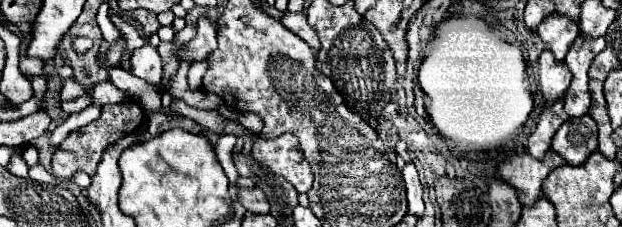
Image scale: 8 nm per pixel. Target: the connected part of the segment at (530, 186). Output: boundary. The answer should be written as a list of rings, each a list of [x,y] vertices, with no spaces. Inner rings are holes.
[[[548,150],[544,160],[536,160],[530,154],[516,154],[498,166],[498,176],[516,188],[522,206],[532,206],[540,196],[544,178],[560,164],[566,164],[564,158],[552,150]]]

